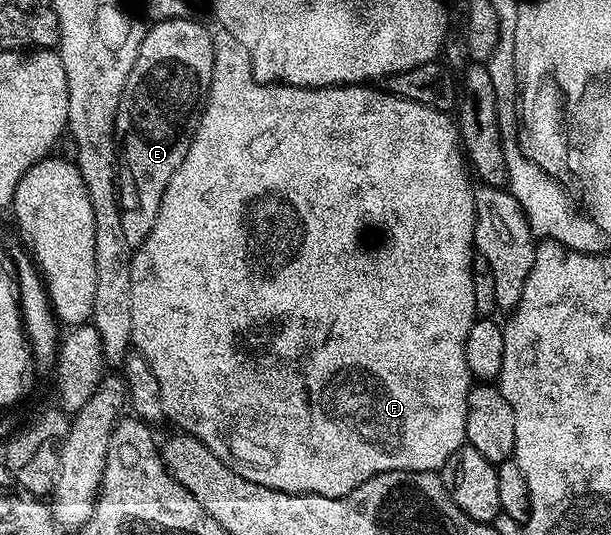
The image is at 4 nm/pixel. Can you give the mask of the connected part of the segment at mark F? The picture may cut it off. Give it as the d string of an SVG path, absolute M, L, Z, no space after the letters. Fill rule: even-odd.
M224 30L213 33L214 37L214 69L210 93L206 95L206 107L202 109L202 117L198 119L198 128L194 132L192 142L188 146L188 154L184 154L184 162L180 162L180 170L172 174L172 182L168 182L168 190L164 190L164 198L160 202L160 210L156 214L156 222L143 244L137 245L131 255L132 266L132 344L133 347L152 366L152 374L156 374L156 382L160 382L160 398L162 411L167 417L178 423L177 427L188 436L195 436L216 458L220 458L240 478L248 478L248 482L256 482L260 486L268 486L281 492L299 492L305 496L327 496L336 498L348 494L356 486L368 482L376 474L408 470L409 472L438 472L456 450L466 443L466 419L468 418L468 394L472 387L472 377L468 370L468 362L464 358L464 346L468 342L468 330L472 330L476 319L476 298L472 294L472 262L476 255L474 246L474 188L467 161L464 159L462 145L458 138L458 125L447 113L426 108L420 102L408 102L399 96L378 86L348 84L333 88L294 88L291 84L260 84L254 79L254 71L250 65L248 54L232 34Z

